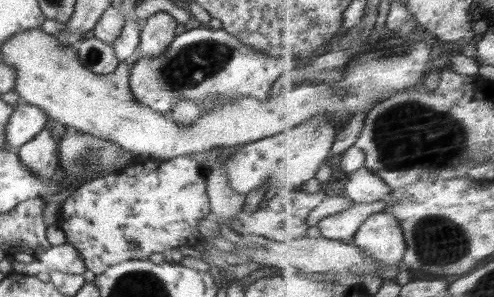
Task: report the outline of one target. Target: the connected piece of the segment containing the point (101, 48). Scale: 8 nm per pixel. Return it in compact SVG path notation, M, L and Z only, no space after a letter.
M96 37L82 38L75 49L79 61L94 74L110 74L120 63L112 46Z

